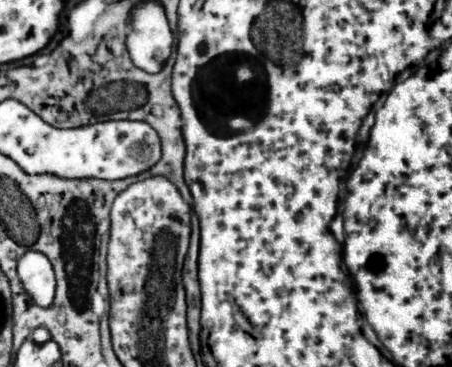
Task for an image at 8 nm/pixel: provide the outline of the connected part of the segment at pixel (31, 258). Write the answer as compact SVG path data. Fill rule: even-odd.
M27 251L17 265L17 275L25 293L39 307L49 307L55 297L55 275L51 261L39 251Z

